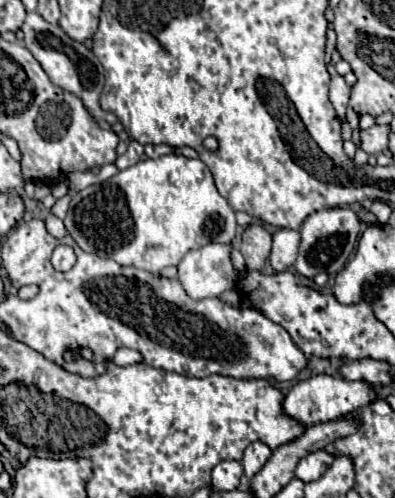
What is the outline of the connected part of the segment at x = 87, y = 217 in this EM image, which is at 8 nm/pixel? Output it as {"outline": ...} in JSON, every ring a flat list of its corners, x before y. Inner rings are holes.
{"outline":[[173,153,139,161,105,183,75,193,65,217,65,229,87,253,159,273,169,265,177,265,187,251,209,241,231,243,237,223,235,211,219,195,209,167,201,159]]}

